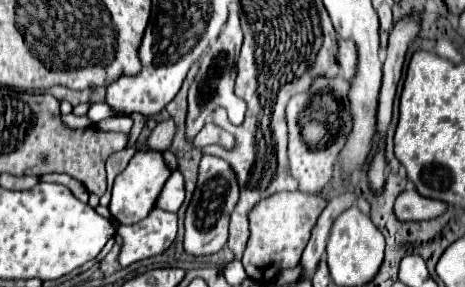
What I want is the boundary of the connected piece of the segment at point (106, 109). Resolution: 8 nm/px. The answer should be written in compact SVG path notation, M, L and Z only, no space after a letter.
M99 102L91 104L87 116L93 124L97 124L105 118L116 116L116 114L106 102Z

